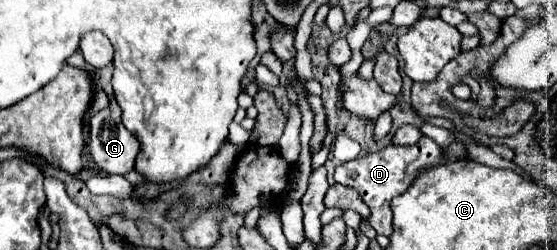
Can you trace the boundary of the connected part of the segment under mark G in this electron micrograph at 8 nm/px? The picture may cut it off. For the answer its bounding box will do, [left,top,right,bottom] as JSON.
[91,100,139,174]

